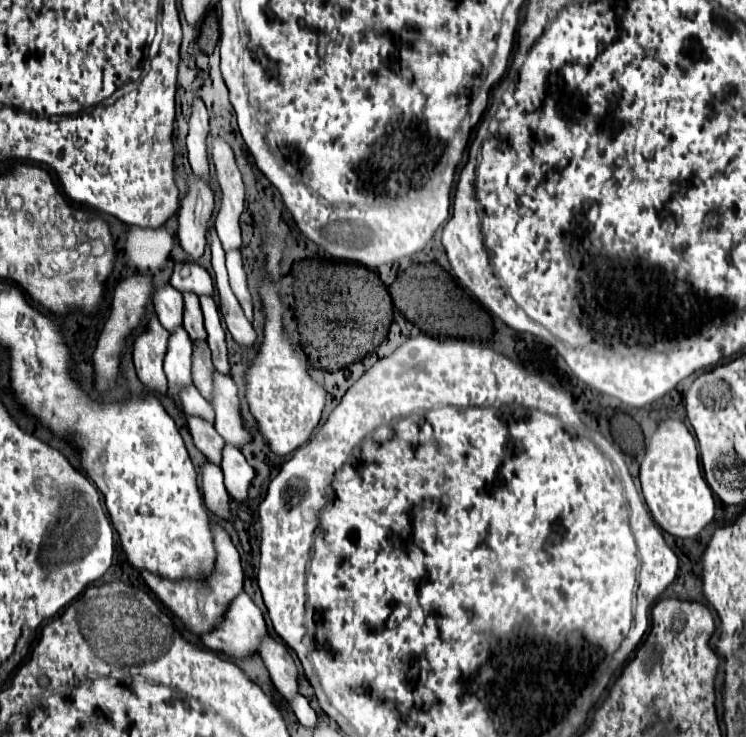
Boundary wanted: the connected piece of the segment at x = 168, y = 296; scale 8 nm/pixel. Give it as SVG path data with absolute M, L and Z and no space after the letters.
M171 285L157 289L153 295L153 305L161 325L173 333L183 327L183 295Z

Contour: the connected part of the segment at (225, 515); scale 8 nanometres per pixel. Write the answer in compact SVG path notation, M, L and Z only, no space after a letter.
M211 463L203 465L203 497L211 515L227 521L233 519L231 507L229 507L231 499L223 485L223 473L217 465L211 465Z

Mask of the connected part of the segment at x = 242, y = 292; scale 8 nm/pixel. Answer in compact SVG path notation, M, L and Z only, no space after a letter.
M239 251L227 253L227 271L229 271L231 289L233 289L235 297L237 297L239 303L241 303L241 307L243 307L243 311L245 311L245 317L247 317L249 321L253 321L253 301L251 301L251 293L249 293L249 287L247 287L247 273L245 273L245 269L243 269Z

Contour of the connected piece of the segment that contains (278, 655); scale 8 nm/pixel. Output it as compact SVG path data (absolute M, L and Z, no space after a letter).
M267 637L261 645L261 659L269 669L271 681L277 687L277 691L287 699L295 699L299 695L299 681L297 681L297 665L293 657L289 655L287 647L275 641L273 637Z

